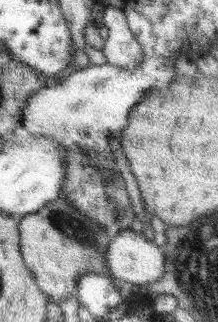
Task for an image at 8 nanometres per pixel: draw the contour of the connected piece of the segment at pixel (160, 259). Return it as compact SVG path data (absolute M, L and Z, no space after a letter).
M131 229L112 232L107 246L105 261L109 265L111 276L117 277L133 285L140 285L145 289L149 282L157 282L165 274L165 255L161 247L153 241L145 239L142 233Z

